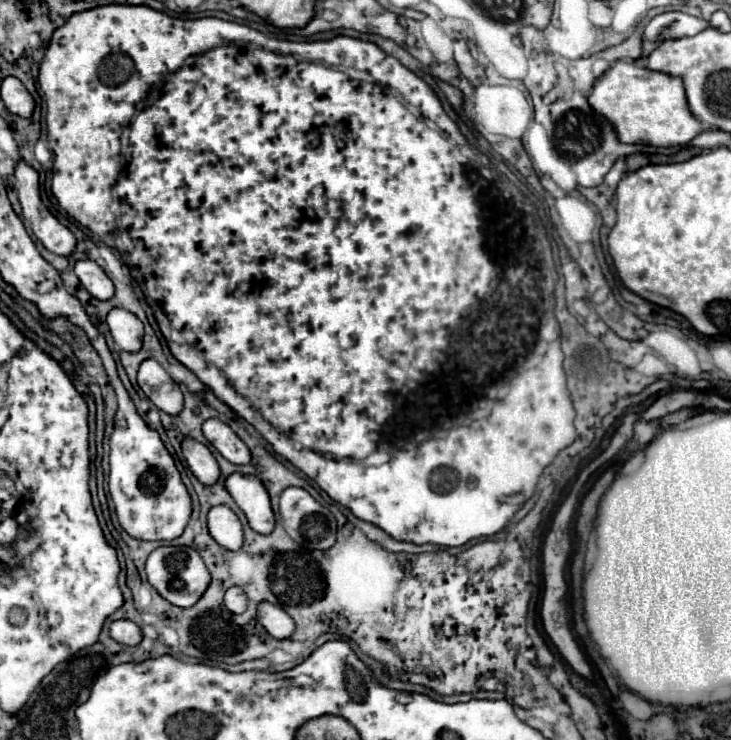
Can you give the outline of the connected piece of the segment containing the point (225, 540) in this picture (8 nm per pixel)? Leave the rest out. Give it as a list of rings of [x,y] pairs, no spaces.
[[[214,506],[208,512],[210,536],[226,550],[240,550],[244,532],[238,516],[228,506]]]

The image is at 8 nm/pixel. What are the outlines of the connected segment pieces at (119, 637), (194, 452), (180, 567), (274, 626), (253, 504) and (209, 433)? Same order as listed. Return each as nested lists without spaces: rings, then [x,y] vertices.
[[[116,620],[116,622],[112,622],[110,624],[110,636],[118,644],[126,644],[126,646],[136,646],[142,640],[140,628],[134,622],[130,622],[130,620]]]
[[[184,438],[182,440],[182,454],[184,454],[188,468],[202,484],[206,484],[206,486],[216,484],[216,480],[220,478],[220,468],[218,468],[216,458],[212,456],[212,452],[202,442]]]
[[[186,546],[156,548],[146,560],[146,576],[148,576],[148,582],[156,588],[156,592],[164,600],[168,600],[170,604],[180,606],[180,608],[194,606],[210,584],[210,572],[204,564],[204,560],[200,558],[200,554],[194,548],[186,548]]]
[[[260,602],[258,604],[258,620],[266,628],[266,632],[278,640],[290,638],[294,634],[294,620],[276,604]]]
[[[234,472],[226,478],[226,490],[242,508],[252,530],[260,534],[270,534],[274,530],[274,512],[270,506],[268,492],[256,476],[246,476]]]
[[[208,418],[202,424],[202,434],[206,440],[232,464],[248,464],[250,462],[250,450],[246,444],[232,432],[228,424],[224,424],[218,418]]]

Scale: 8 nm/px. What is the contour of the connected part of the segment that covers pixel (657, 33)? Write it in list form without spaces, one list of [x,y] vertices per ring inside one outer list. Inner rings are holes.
[[[666,12],[648,22],[644,30],[644,40],[668,40],[680,36],[694,36],[706,30],[710,24],[704,18],[696,18],[682,12]]]

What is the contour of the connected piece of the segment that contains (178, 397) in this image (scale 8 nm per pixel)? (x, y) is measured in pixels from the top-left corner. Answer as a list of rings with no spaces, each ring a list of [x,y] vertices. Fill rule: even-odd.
[[[152,358],[144,360],[138,368],[140,390],[158,406],[162,412],[176,416],[184,406],[180,386],[166,374],[166,370]]]

